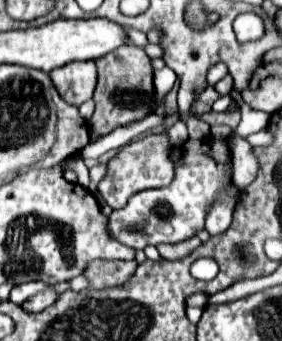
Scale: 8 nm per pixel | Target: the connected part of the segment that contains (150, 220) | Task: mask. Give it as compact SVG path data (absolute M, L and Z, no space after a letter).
M212 137L206 139L188 139L184 147L184 165L176 165L176 177L172 185L162 189L140 191L130 197L124 209L116 209L110 215L110 233L120 243L132 249L144 249L146 245L160 243L180 243L188 237L194 237L198 229L204 227L206 207L216 199L218 189L226 185L230 177L230 145L228 141L218 141Z

